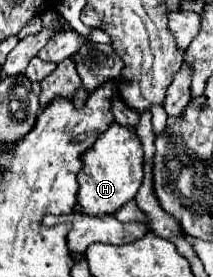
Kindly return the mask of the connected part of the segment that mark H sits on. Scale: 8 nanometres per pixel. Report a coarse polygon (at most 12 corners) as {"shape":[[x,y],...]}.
{"shape":[[111,123],[83,155],[77,203],[111,215],[143,181],[143,149]]}

